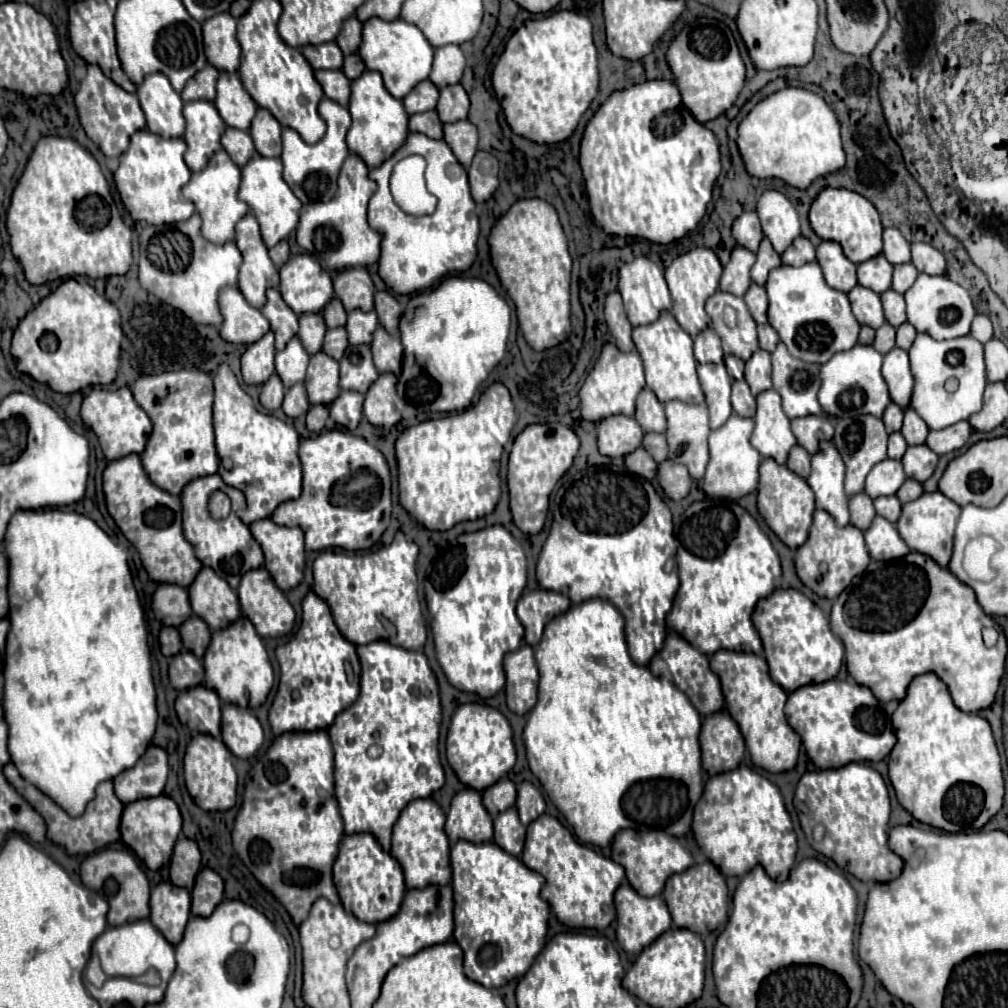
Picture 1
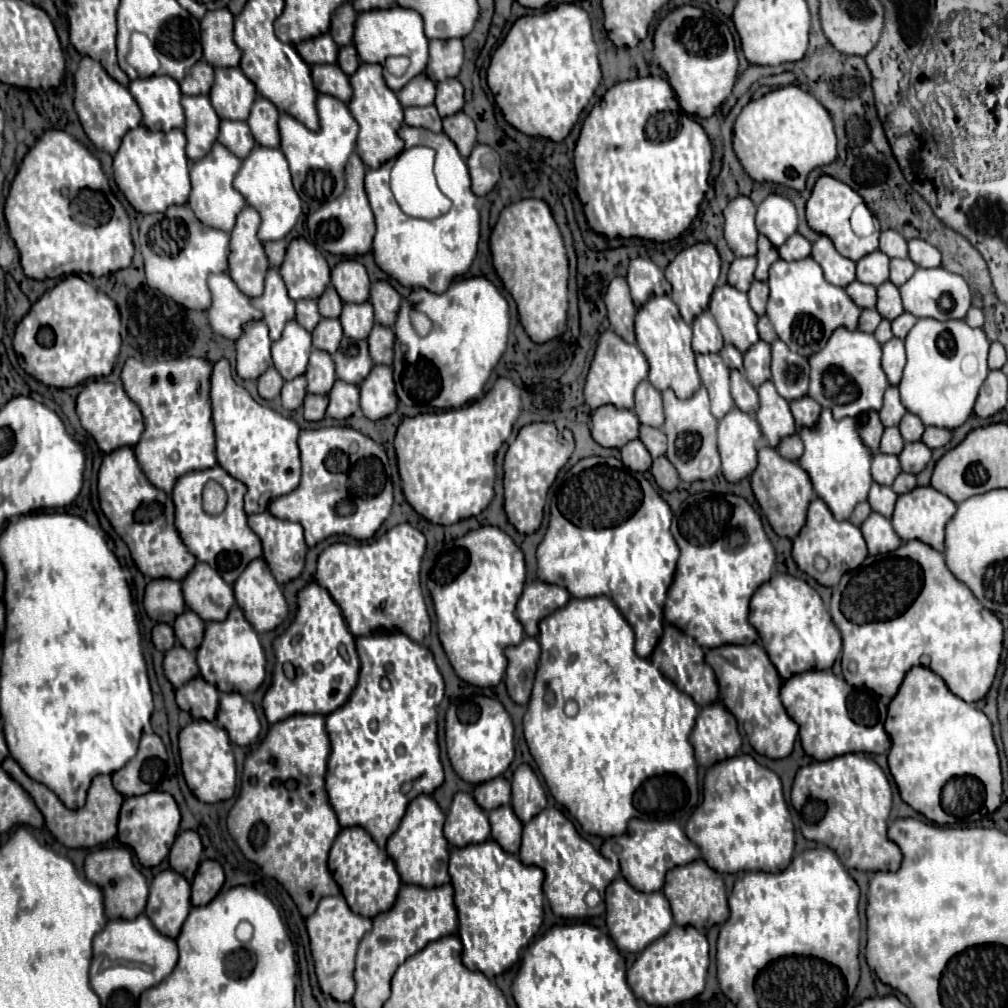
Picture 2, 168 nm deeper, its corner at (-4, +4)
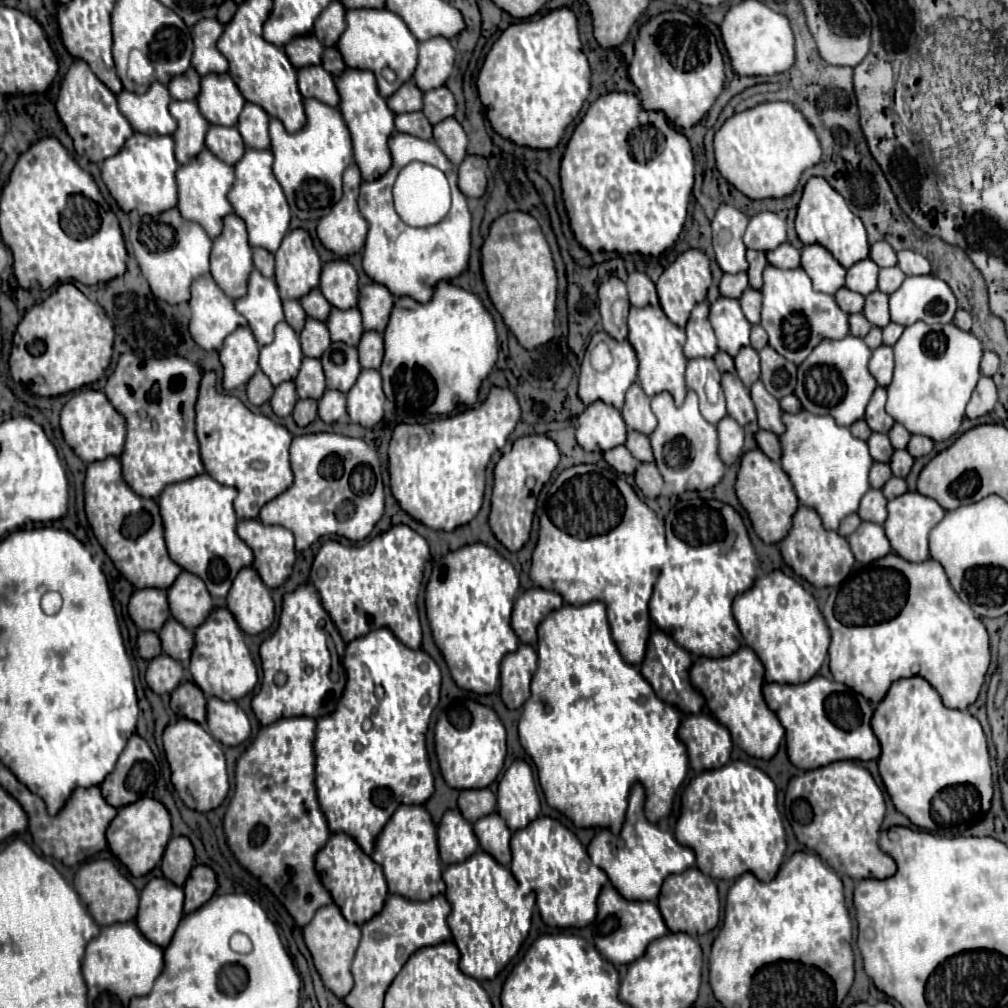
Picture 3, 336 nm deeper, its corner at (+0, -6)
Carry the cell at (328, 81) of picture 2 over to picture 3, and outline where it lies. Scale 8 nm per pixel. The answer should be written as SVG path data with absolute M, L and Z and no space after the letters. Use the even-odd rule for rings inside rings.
M306 66L298 70L298 88L304 98L316 98L332 108L340 104L340 94L334 78L322 66Z

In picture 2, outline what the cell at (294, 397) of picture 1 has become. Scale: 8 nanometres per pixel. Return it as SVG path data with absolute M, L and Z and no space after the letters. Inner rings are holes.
M296 376L294 380L288 380L280 396L282 396L284 410L298 410L306 398L306 378Z

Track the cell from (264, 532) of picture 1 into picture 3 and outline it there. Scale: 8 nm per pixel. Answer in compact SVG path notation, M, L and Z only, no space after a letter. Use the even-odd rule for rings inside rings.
M240 520L238 536L254 552L254 568L270 590L282 586L296 562L294 536L282 526L266 526L260 520Z

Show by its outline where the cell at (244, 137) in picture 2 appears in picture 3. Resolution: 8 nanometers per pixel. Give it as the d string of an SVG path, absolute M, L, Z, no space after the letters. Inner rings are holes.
M210 126L206 134L206 146L212 154L216 154L220 160L224 160L230 166L234 166L246 152L244 140L234 126L232 128Z

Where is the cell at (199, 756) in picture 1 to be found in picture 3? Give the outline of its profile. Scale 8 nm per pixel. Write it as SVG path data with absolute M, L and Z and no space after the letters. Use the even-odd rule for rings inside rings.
M182 718L176 724L170 724L164 730L164 750L172 772L172 784L188 808L208 812L224 802L230 790L230 782L226 774L222 744L214 740L198 722Z

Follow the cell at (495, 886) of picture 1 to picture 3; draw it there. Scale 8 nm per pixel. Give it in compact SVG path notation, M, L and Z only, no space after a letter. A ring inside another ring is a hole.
M478 850L460 864L446 866L442 878L452 906L448 926L460 950L460 970L476 980L494 980L518 954L528 936L536 896L518 894L518 882L512 872L484 850Z

